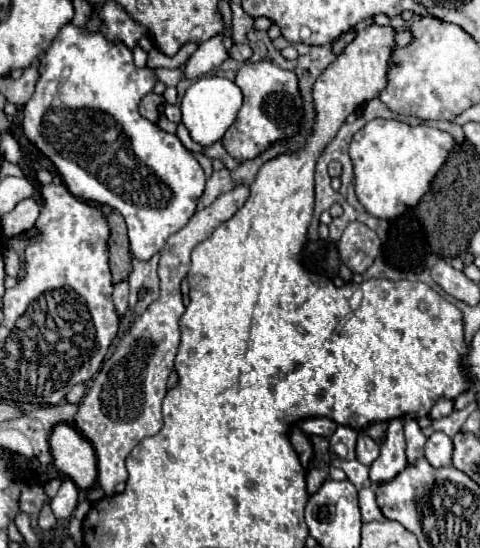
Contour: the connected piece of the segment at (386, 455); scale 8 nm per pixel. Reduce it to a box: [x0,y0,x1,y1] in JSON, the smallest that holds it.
[369,418,407,484]

